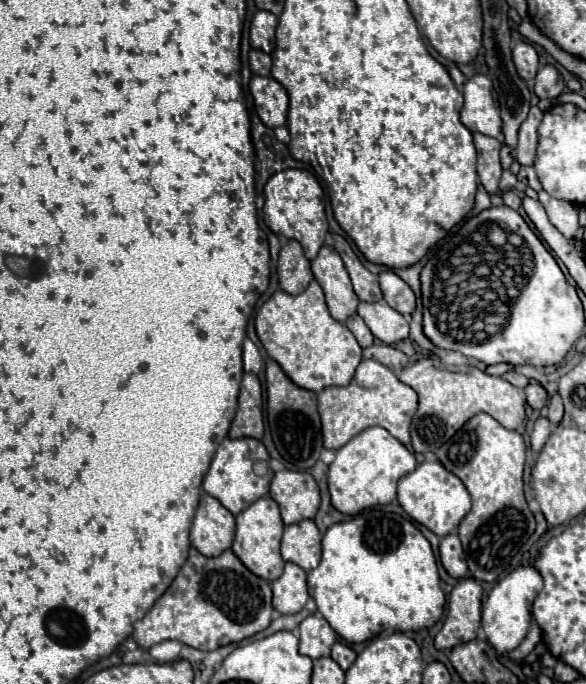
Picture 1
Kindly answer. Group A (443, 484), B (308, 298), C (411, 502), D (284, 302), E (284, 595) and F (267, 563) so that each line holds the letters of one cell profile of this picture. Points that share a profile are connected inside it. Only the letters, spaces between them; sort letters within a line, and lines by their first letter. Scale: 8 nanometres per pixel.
A C
B D
E
F

